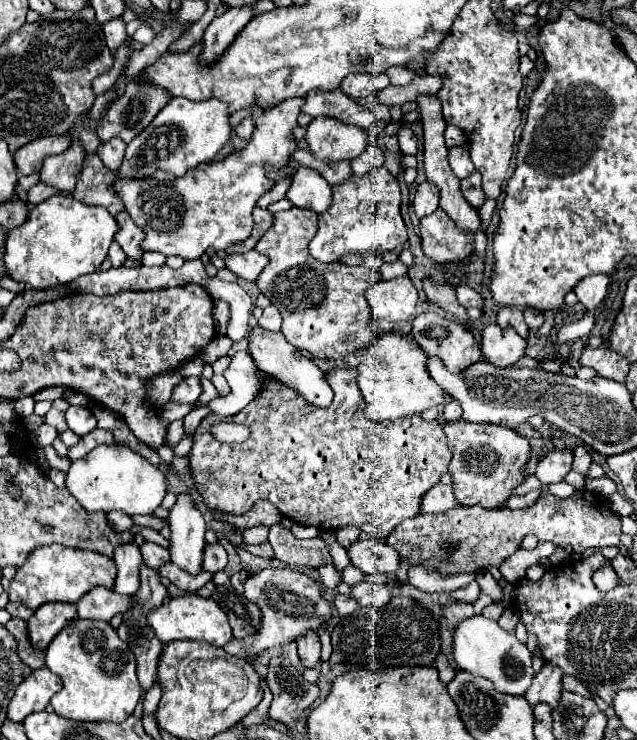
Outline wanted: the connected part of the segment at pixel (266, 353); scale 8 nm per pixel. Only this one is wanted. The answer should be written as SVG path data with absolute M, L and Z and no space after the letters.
M259 324L251 330L249 334L249 348L247 352L251 354L251 358L255 360L255 364L267 372L269 376L275 376L277 380L285 382L287 386L291 386L293 390L301 392L301 396L305 396L307 402L319 406L319 408L325 408L329 406L329 402L333 400L333 390L331 386L325 382L325 372L321 372L313 360L305 358L301 354L301 350L297 350L295 346L291 346L285 336L281 332L269 332L265 328L261 328Z

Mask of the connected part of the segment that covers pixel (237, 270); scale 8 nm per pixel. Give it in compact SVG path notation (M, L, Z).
M249 250L245 254L231 254L225 258L227 268L247 282L255 282L263 268L269 264L269 258L259 254L257 250Z

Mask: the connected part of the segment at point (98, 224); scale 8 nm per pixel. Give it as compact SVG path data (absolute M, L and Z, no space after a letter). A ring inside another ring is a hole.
M55 194L41 204L33 206L29 218L17 228L11 230L5 242L5 266L9 276L13 276L19 282L25 282L31 288L53 288L57 284L69 284L75 278L95 272L101 268L103 260L107 258L107 250L113 242L113 236L117 234L119 224L109 212L101 212L97 206L77 206L71 194Z

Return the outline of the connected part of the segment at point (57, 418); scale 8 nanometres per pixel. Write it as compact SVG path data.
M51 408L51 410L45 414L45 422L47 422L49 426L53 426L53 428L57 430L57 434L63 434L63 432L67 430L65 414L59 412L59 410L55 410L55 408Z

